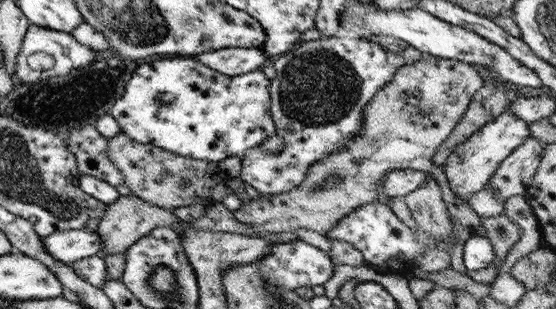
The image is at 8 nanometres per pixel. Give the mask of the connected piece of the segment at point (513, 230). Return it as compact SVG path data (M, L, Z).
M506 215L497 217L480 217L485 236L489 239L495 255L492 262L502 264L504 257L512 245L516 243L522 232L518 225Z

